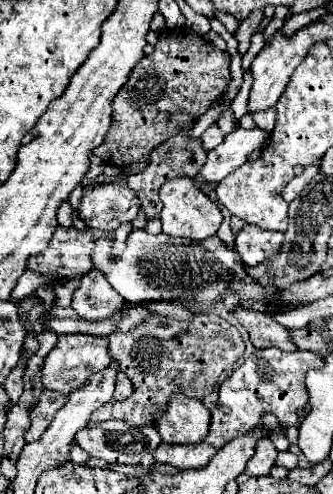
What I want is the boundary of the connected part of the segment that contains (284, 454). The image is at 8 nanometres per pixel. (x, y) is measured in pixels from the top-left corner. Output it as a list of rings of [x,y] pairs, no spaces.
[[[279,451],[275,463],[281,467],[287,467],[287,469],[293,469],[293,467],[297,467],[297,455],[293,455],[291,451]]]

